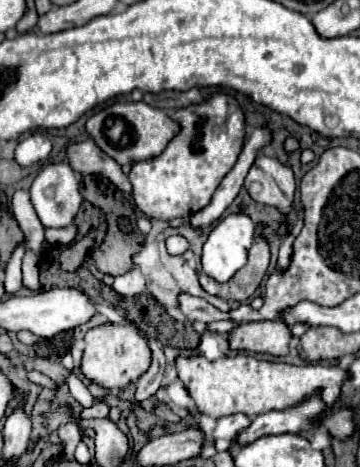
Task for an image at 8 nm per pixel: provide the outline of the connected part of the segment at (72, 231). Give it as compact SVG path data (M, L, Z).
M71 224L71 226L67 226L67 228L57 228L57 230L55 230L55 228L49 228L47 234L45 234L45 238L47 238L53 246L65 246L65 244L71 244L71 242L73 242L75 234L77 234L77 226Z

